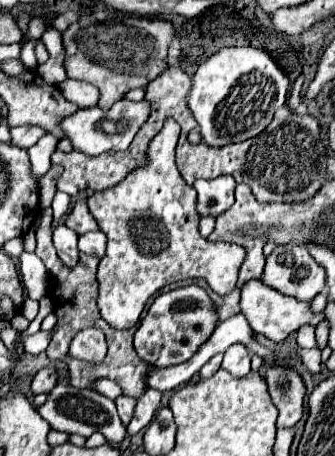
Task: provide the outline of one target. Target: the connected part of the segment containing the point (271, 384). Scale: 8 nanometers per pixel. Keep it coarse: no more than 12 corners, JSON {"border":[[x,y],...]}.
{"border":[[268,366],[264,380],[278,428],[304,412],[306,386],[294,368]]}

